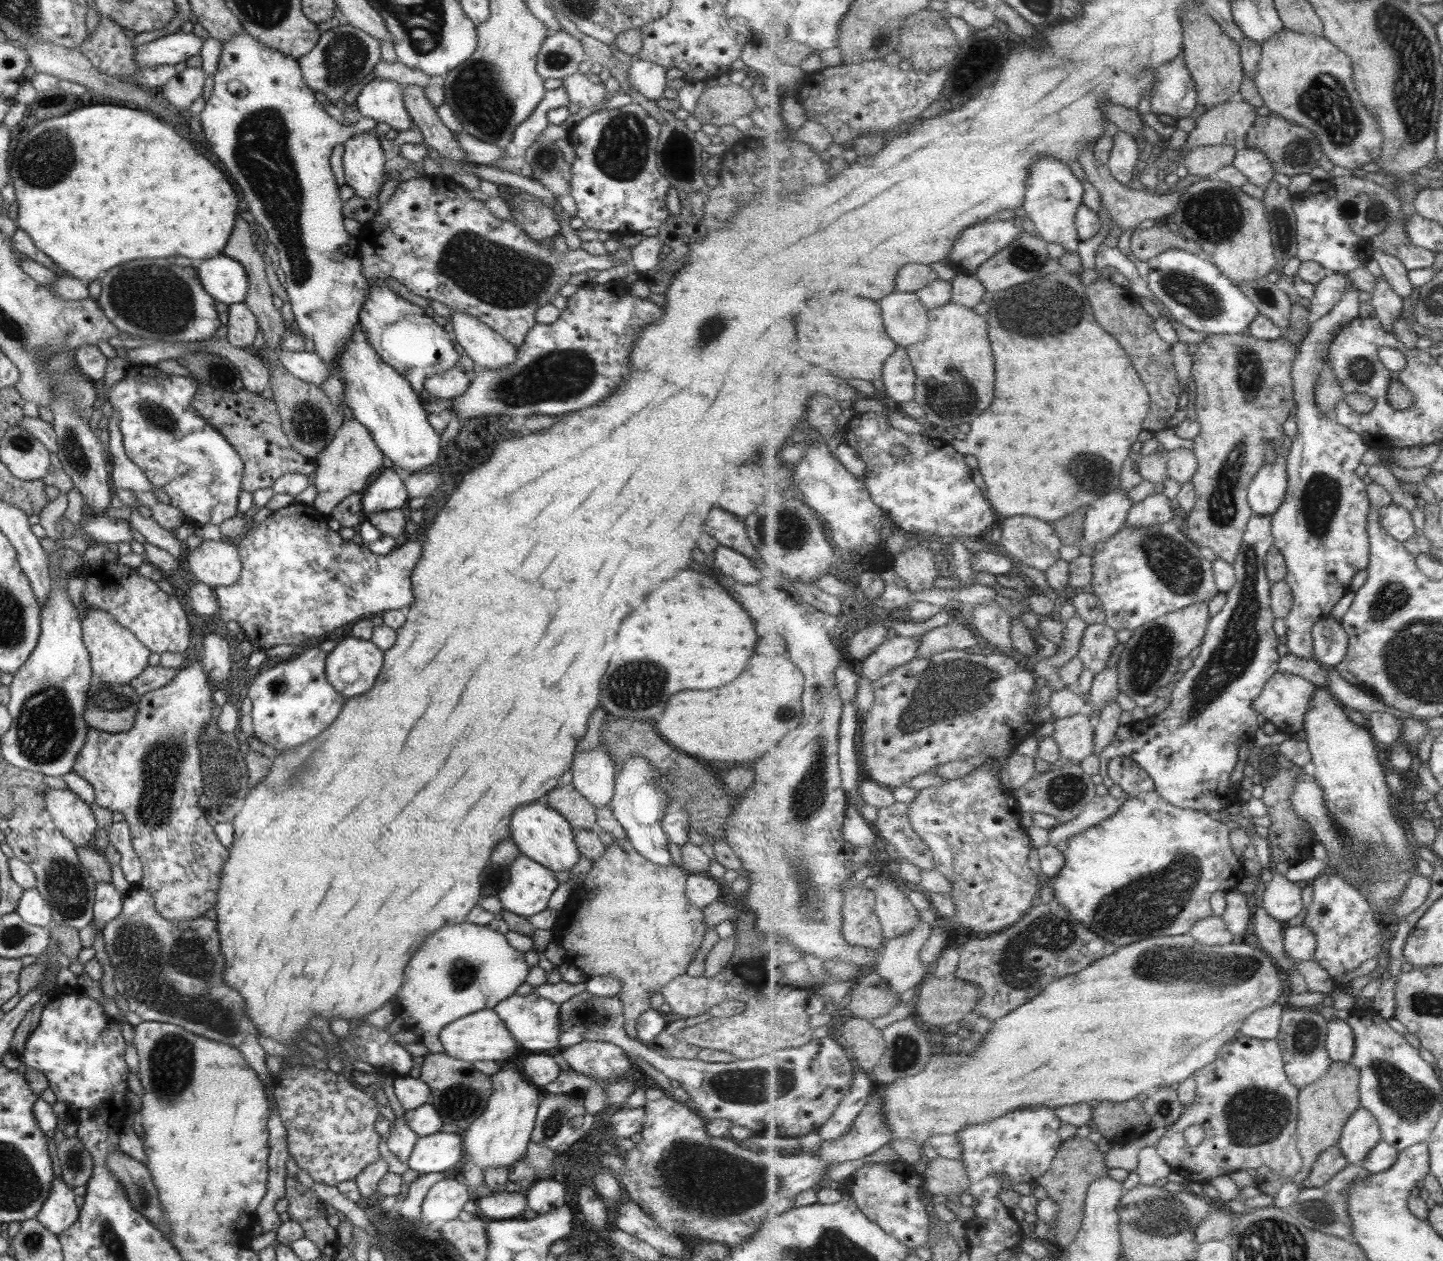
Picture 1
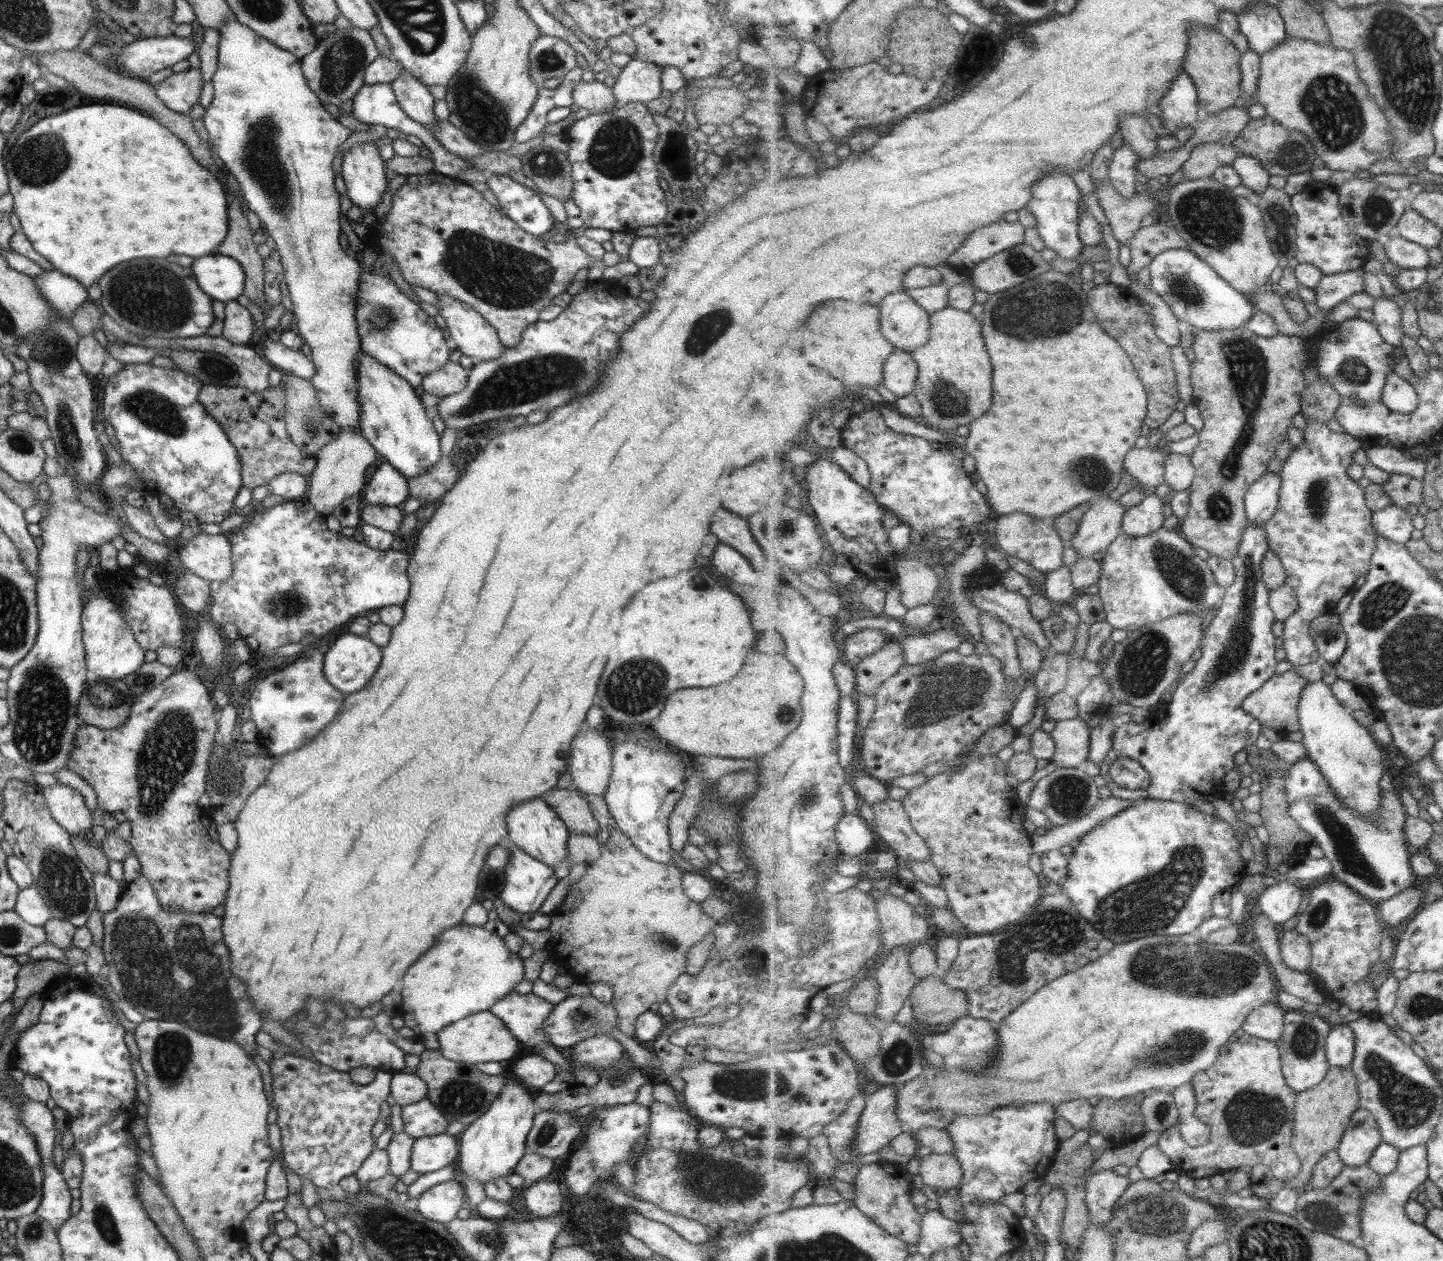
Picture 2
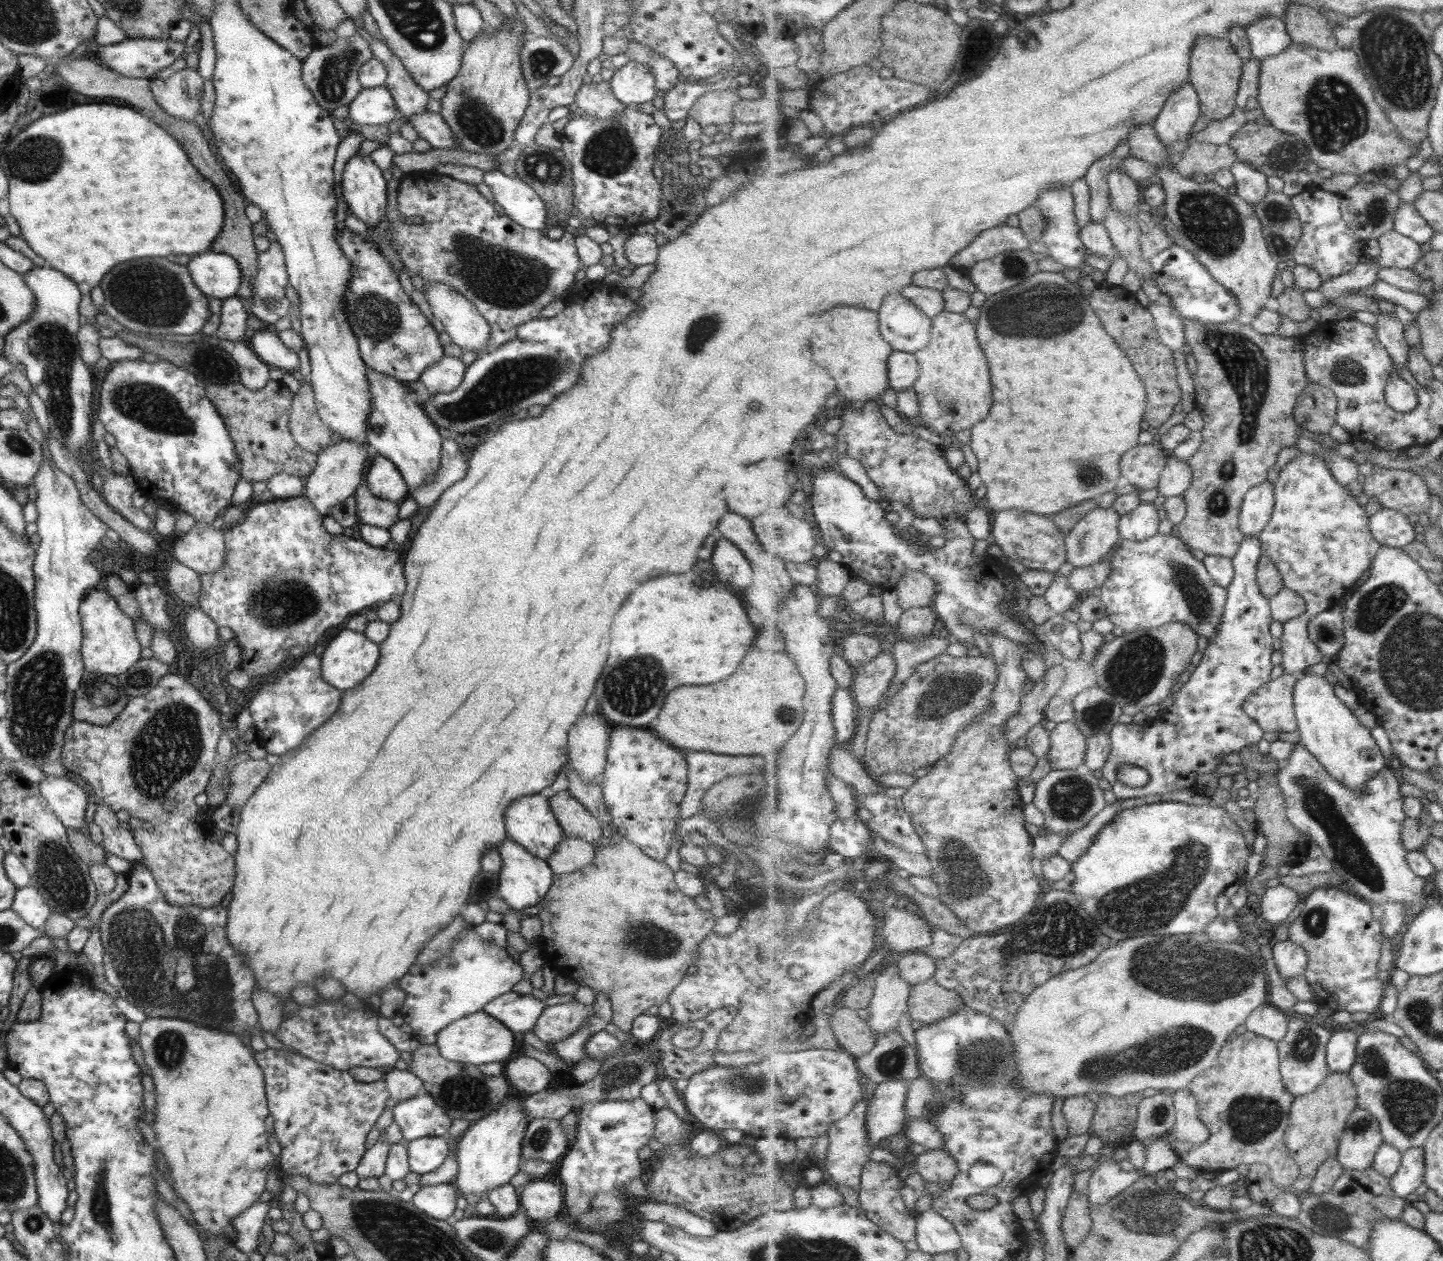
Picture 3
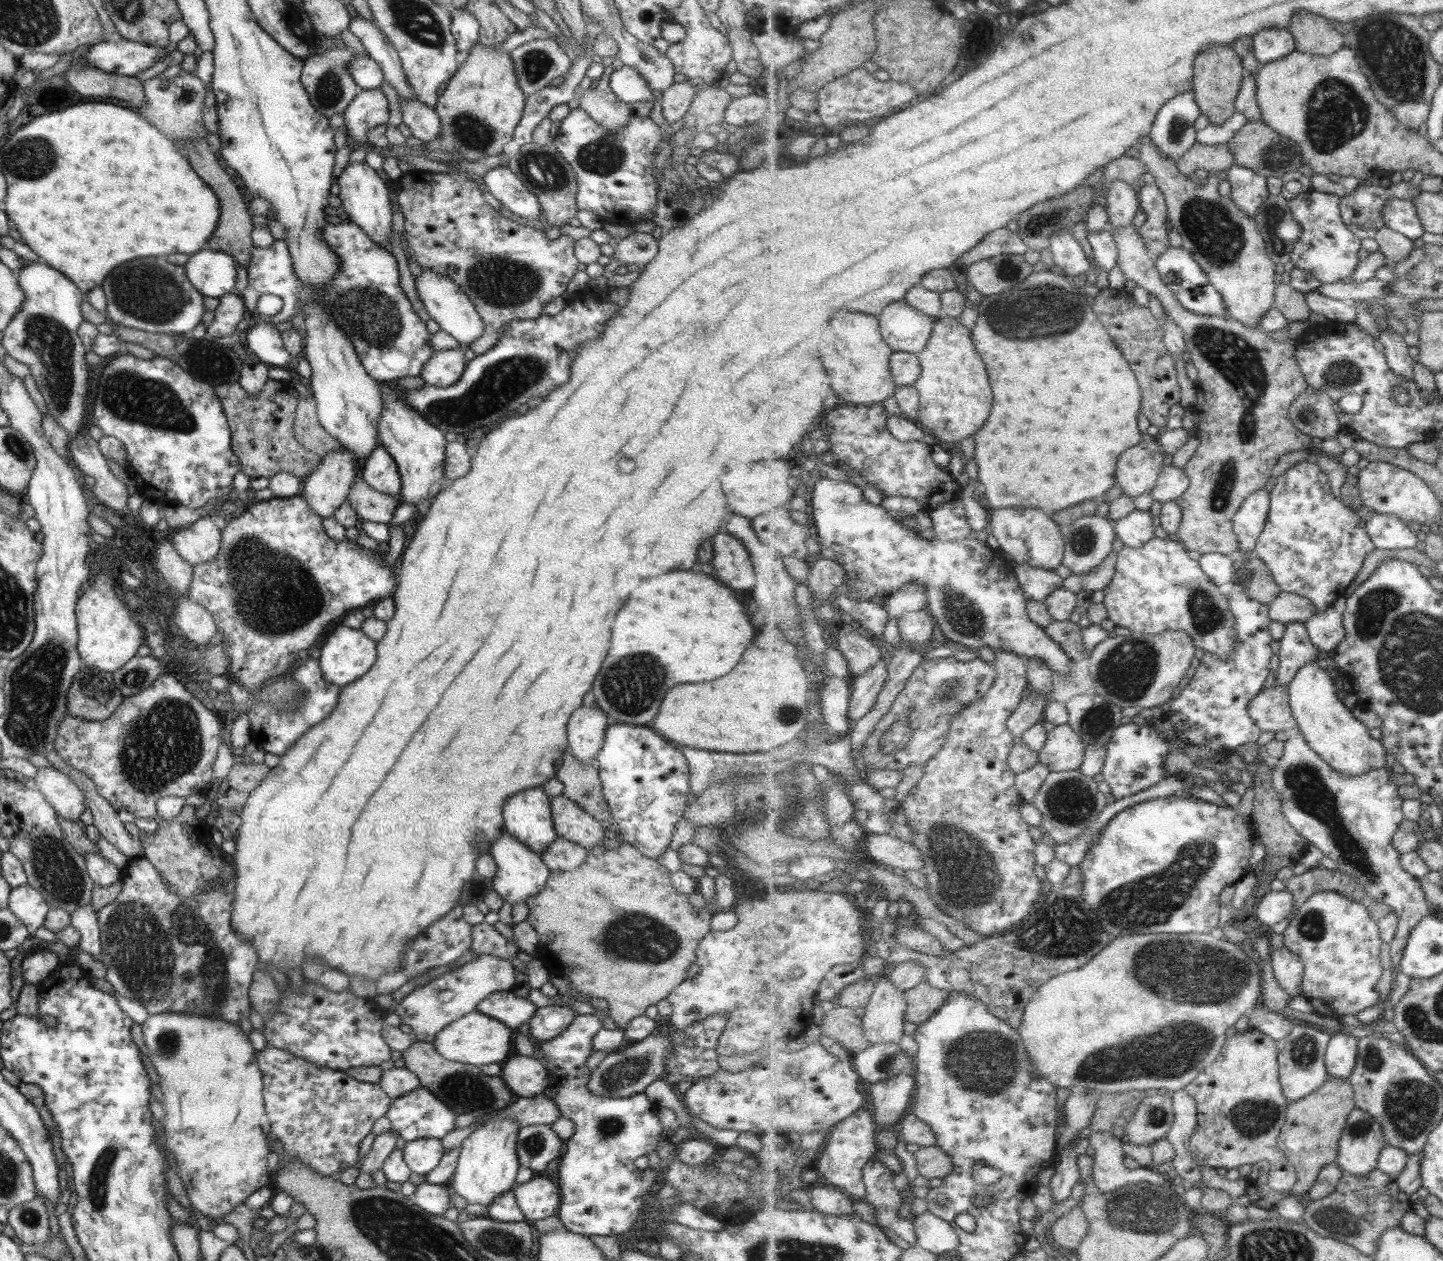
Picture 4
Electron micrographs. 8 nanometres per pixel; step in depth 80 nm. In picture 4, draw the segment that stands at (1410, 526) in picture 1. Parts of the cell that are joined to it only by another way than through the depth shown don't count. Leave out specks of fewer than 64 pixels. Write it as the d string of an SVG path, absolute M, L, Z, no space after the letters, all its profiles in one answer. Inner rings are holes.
M1373 513L1372 517L1365 521L1367 534L1375 543L1375 549L1403 550L1403 548L1415 548L1419 542L1419 536L1396 514Z

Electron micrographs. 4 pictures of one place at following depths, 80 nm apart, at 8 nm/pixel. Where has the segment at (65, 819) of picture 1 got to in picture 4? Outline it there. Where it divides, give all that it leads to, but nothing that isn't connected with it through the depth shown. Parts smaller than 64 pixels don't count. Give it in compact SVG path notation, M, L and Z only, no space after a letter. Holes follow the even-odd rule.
M37 767L32 780L37 791L51 805L61 818L78 821L78 816L86 808L83 794L70 778L55 767Z

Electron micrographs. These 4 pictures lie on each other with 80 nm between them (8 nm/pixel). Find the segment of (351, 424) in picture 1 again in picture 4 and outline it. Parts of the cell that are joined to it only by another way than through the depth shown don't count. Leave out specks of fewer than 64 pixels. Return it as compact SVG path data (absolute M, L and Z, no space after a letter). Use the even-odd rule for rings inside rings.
M345 448L320 457L320 464L303 478L300 496L317 516L327 518L345 501L349 485L355 478L354 458Z

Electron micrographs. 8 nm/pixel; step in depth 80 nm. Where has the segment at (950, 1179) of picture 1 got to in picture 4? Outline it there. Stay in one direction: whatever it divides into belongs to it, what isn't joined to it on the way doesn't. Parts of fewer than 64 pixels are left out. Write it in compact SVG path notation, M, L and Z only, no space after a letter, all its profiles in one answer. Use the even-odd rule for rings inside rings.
M925 1146L914 1152L919 1174L924 1178L944 1179L955 1170L955 1163L940 1147Z

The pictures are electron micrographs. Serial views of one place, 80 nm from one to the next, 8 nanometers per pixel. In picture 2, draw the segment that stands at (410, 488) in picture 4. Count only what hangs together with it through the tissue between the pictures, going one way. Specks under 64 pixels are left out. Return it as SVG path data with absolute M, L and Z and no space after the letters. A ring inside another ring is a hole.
M362 350L356 356L356 377L361 436L380 460L388 462L406 479L425 474L440 459L440 436L435 432L430 413L419 401L418 390Z

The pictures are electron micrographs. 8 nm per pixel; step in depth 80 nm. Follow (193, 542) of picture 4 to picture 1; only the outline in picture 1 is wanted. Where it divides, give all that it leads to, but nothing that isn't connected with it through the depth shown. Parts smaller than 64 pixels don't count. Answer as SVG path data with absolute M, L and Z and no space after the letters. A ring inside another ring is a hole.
M220 538L218 541L202 539L195 548L186 550L184 560L187 560L187 566L195 580L211 588L233 584L241 570L236 546L228 543L224 538Z

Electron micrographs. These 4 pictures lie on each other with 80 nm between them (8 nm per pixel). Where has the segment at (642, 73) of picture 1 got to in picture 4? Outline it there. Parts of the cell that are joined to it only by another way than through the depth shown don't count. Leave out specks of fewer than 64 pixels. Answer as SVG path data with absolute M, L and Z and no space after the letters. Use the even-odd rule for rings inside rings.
M626 65L618 70L610 72L608 85L611 92L621 100L621 102L644 101L652 98L651 90L646 87L644 80L639 73Z

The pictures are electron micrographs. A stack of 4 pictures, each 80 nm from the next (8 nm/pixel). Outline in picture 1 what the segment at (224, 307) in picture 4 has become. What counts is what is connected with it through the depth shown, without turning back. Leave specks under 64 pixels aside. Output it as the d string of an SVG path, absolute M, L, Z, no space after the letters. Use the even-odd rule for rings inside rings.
M243 303L227 305L226 339L235 348L251 348L258 324Z

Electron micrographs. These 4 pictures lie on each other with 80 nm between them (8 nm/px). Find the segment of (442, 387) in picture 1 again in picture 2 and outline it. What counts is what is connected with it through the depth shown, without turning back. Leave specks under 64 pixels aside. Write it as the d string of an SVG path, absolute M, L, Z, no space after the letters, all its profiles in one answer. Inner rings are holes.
M447 361L440 369L435 369L422 378L418 392L428 392L439 398L455 394L465 386L469 371L458 362Z

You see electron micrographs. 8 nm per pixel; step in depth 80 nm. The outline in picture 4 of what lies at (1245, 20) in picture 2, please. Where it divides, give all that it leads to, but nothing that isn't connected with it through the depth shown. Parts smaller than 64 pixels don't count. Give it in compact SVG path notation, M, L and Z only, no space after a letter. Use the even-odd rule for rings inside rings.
M1270 26L1253 38L1254 53L1262 65L1290 56L1296 50L1296 38L1289 28Z

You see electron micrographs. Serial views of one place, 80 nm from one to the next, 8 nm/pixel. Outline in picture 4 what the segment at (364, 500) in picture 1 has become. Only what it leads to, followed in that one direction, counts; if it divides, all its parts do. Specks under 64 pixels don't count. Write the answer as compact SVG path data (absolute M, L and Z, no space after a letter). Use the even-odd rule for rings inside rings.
M376 446L365 459L361 478L373 490L397 497L400 489L398 470L393 458L380 446Z

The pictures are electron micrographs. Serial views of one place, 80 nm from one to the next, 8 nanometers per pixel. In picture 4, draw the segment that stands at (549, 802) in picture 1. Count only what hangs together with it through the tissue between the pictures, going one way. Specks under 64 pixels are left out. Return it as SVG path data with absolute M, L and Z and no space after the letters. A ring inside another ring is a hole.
M562 795L550 798L550 815L557 839L574 842L587 851L602 844L604 824Z

